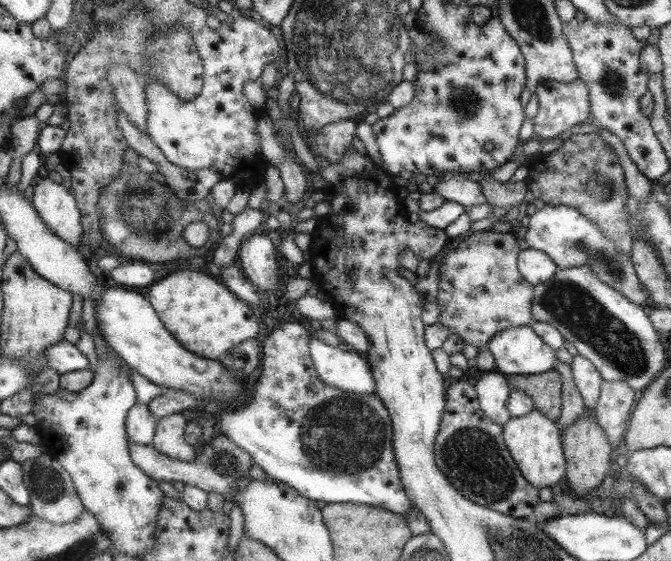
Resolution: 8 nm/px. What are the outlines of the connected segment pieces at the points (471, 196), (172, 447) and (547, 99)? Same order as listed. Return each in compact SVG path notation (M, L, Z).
M445 172L439 176L442 181L433 186L433 192L445 201L456 202L467 210L470 206L486 202L479 183L463 179L457 172Z
M175 413L157 421L157 430L150 447L171 459L191 462L195 450L183 439L186 420L181 413Z
M576 78L571 82L550 81L550 87L537 85L534 88L534 95L538 103L538 111L532 119L533 138L553 138L557 134L579 124L588 122L592 110L588 98L588 87L581 79Z

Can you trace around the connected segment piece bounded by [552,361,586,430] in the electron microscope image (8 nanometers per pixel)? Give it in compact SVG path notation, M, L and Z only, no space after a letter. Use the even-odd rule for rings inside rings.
M557 361L557 365L553 366L552 370L560 375L560 382L563 384L563 390L561 390L563 406L561 406L560 416L557 417L556 420L563 430L563 428L571 426L582 414L584 414L586 408L582 403L579 393L577 393L577 388L574 386L569 364Z

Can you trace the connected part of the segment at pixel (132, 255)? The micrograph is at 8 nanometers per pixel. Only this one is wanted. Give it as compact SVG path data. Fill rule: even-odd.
M126 149L122 173L100 193L98 210L103 218L100 229L104 231L105 242L113 254L126 261L154 263L201 256L203 252L209 252L209 248L213 248L222 236L219 236L219 224L213 218L205 199L187 202L175 198L163 183L157 183L137 167L138 155L135 150ZM196 220L203 222L210 231L209 240L204 242L203 248L189 246L183 238L184 228Z

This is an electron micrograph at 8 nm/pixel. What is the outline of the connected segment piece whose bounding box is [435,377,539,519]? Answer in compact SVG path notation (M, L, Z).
M464 377L449 384L447 404L436 436L436 465L441 474L471 502L501 514L527 519L539 504L537 490L527 484L515 460L511 459L504 444L503 426L484 415L475 390L474 384Z

